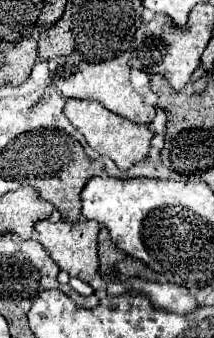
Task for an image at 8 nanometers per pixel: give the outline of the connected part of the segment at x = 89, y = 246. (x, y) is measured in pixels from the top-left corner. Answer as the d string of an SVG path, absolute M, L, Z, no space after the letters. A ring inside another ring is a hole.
M78 220L78 224L42 224L38 222L36 238L48 250L50 258L60 266L60 270L68 272L70 276L80 276L84 282L92 282L98 274L98 246L96 236L100 230L98 222L92 220Z

